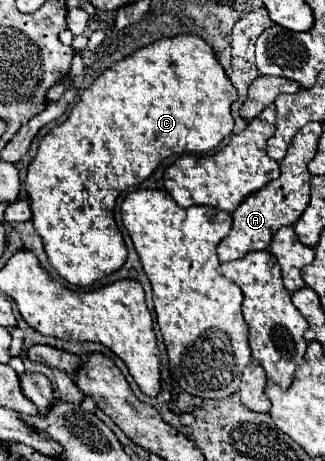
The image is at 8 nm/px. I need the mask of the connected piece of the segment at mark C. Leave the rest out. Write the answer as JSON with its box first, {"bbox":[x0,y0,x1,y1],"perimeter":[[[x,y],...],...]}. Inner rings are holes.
{"bbox":[26,34,238,286],"perimeter":[[[178,34],[174,38],[161,38],[156,42],[144,46],[138,50],[138,54],[130,54],[126,56],[124,60],[116,62],[114,66],[110,66],[108,70],[104,70],[90,88],[86,88],[78,100],[78,104],[72,108],[70,116],[54,126],[40,142],[38,146],[38,152],[34,156],[34,160],[30,162],[28,166],[28,176],[26,176],[26,192],[28,192],[28,198],[30,198],[30,208],[32,208],[32,222],[34,222],[34,228],[38,230],[38,234],[42,236],[44,240],[44,250],[48,254],[48,260],[50,264],[54,266],[54,270],[70,284],[74,286],[90,286],[94,284],[96,280],[102,280],[104,276],[116,272],[124,262],[126,262],[126,244],[122,240],[122,234],[116,226],[116,220],[114,220],[114,206],[116,206],[116,198],[128,190],[130,186],[136,186],[140,184],[142,180],[146,180],[160,164],[162,160],[166,160],[168,156],[174,156],[174,154],[188,154],[188,152],[210,152],[212,148],[216,148],[234,128],[234,118],[230,114],[230,104],[238,98],[236,94],[236,88],[234,84],[230,82],[230,78],[226,76],[224,68],[220,66],[220,62],[216,60],[210,44],[206,44],[200,36],[192,36],[192,34]]]}

